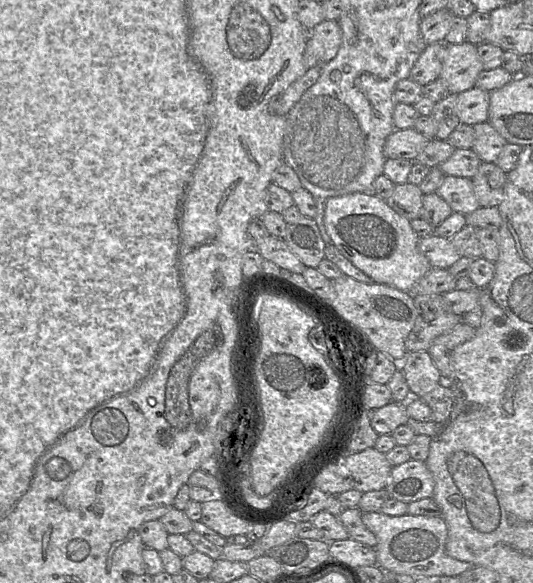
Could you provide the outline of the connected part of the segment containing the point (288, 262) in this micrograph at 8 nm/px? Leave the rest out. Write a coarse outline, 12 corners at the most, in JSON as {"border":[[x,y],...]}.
{"border":[[268,235],[253,242],[264,260],[302,274],[302,262],[284,239]]}

